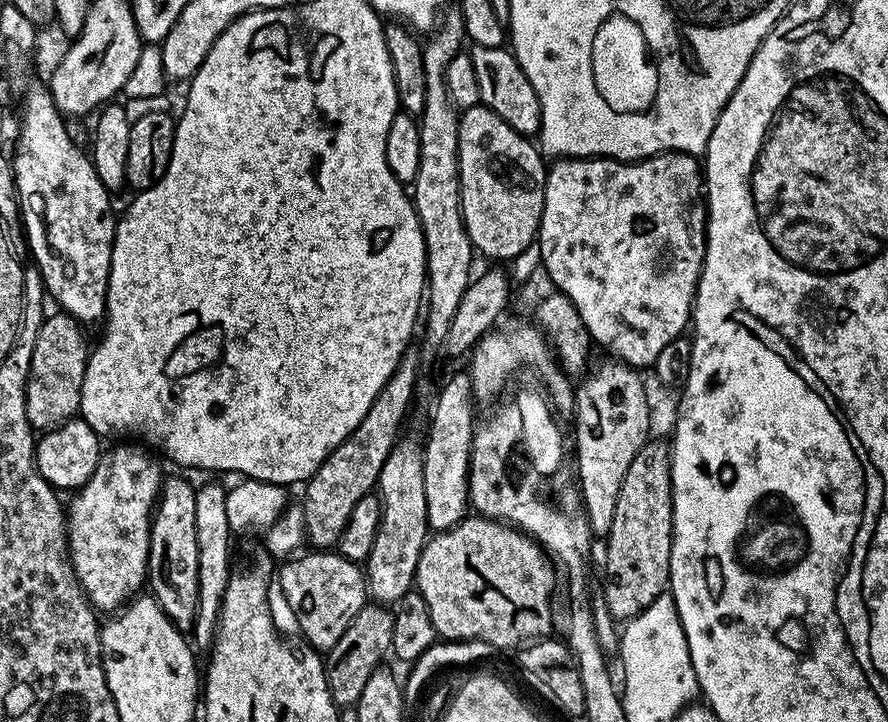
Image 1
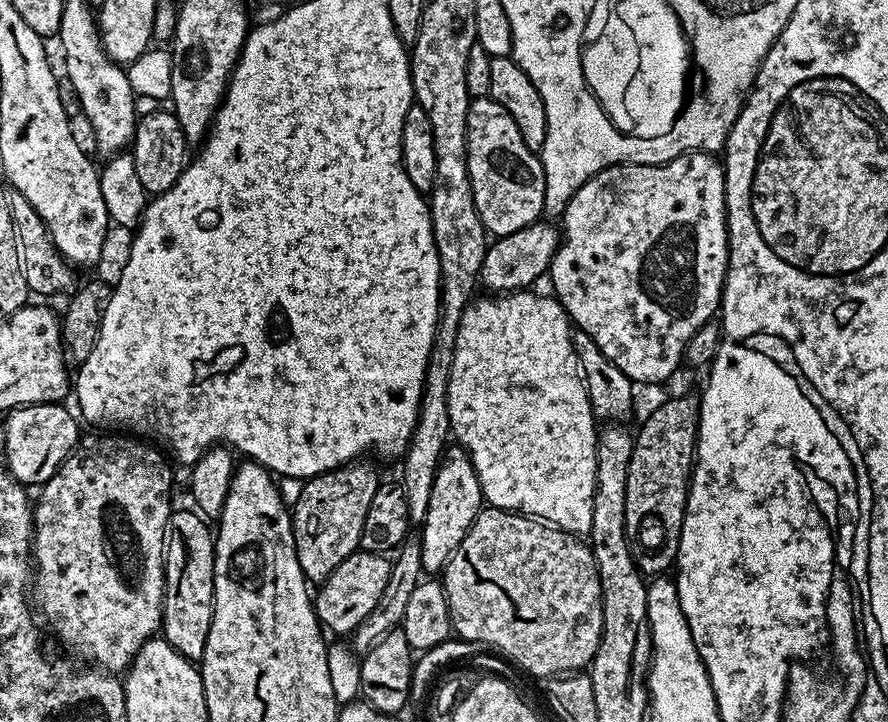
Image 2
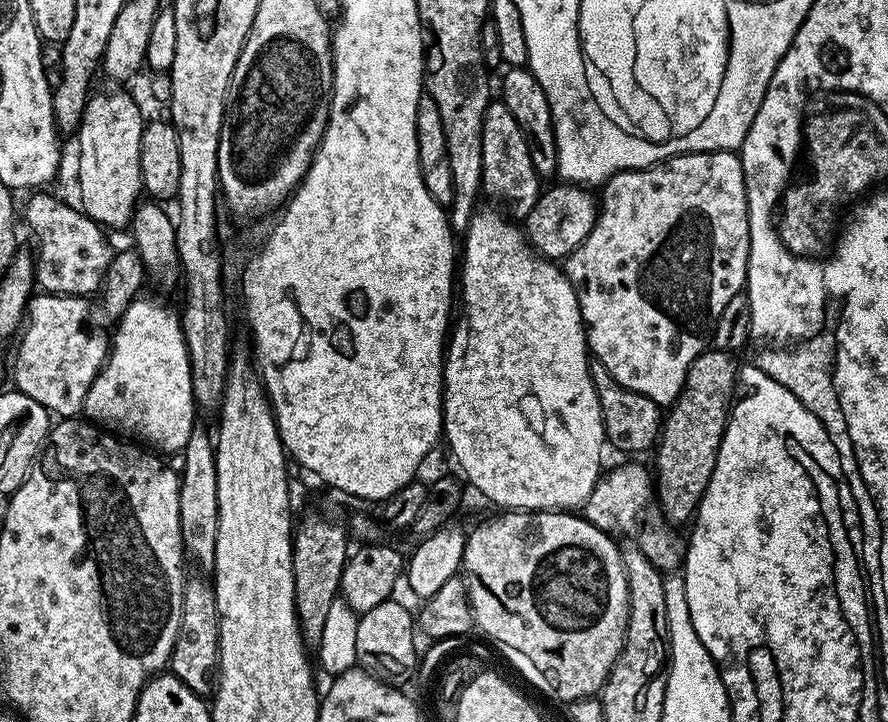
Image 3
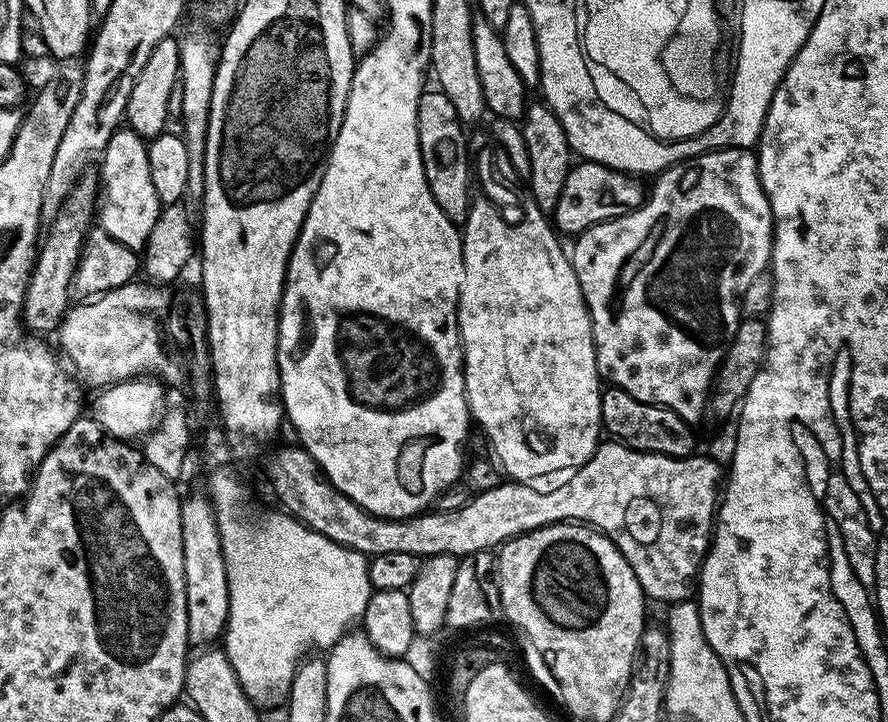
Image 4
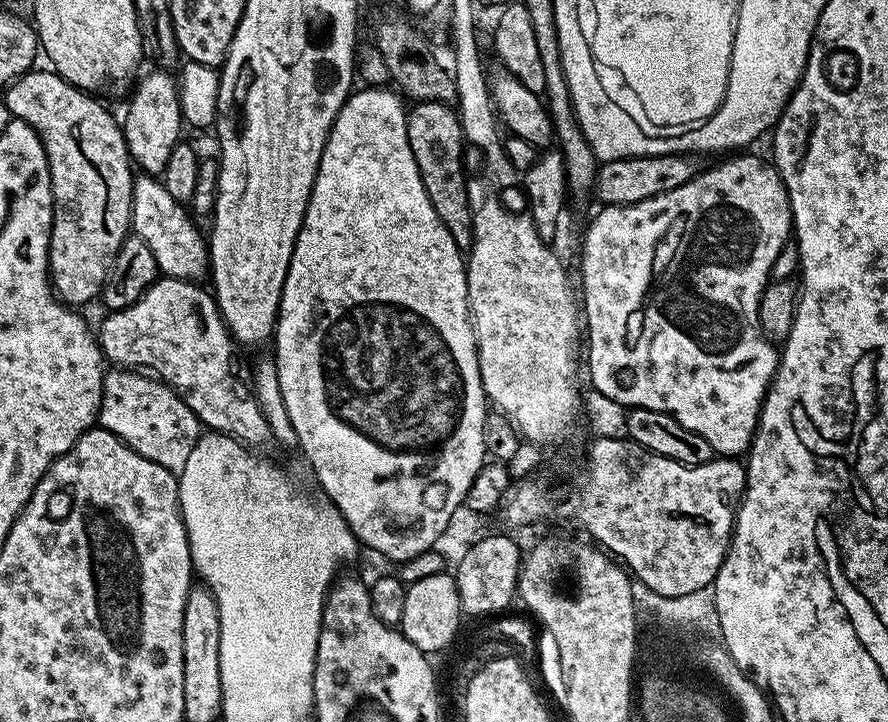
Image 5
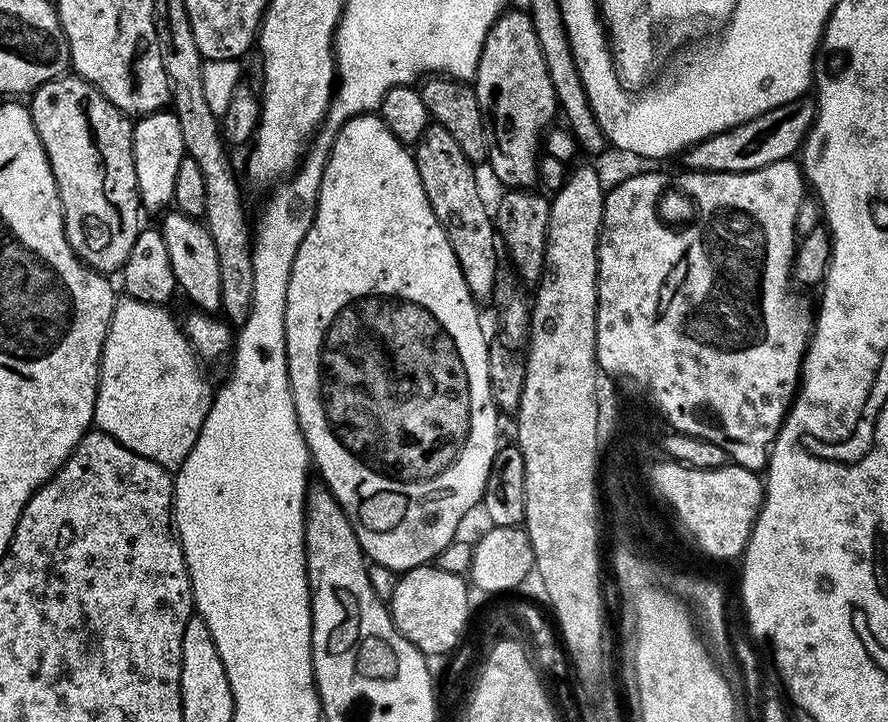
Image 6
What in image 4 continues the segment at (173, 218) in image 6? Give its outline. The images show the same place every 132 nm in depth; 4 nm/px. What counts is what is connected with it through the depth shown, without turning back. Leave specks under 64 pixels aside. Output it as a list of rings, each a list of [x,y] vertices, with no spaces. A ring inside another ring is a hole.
[[[121,126],[110,138],[98,161],[98,227],[122,246],[143,249],[162,209],[154,182],[150,178],[150,158],[145,137]]]

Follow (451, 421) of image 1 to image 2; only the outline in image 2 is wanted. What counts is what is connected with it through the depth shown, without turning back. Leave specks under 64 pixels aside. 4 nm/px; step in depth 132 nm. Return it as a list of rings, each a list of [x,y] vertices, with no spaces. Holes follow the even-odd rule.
[[[459,446],[449,447],[446,455],[441,459],[440,467],[436,469],[434,486],[430,494],[430,506],[426,506],[426,518],[418,532],[420,567],[425,573],[443,573],[454,550],[458,550],[462,538],[466,538],[474,518],[482,511],[485,504],[478,474],[468,460],[464,449]]]

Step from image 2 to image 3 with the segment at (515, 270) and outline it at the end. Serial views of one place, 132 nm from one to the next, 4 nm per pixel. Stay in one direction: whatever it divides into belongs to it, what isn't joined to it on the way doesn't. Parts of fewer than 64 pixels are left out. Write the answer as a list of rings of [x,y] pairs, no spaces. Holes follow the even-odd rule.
[[[556,182],[553,188],[545,187],[541,191],[538,202],[522,220],[522,231],[535,252],[547,260],[560,262],[586,239],[598,215],[597,197],[588,192],[591,191],[587,187],[563,182]]]

